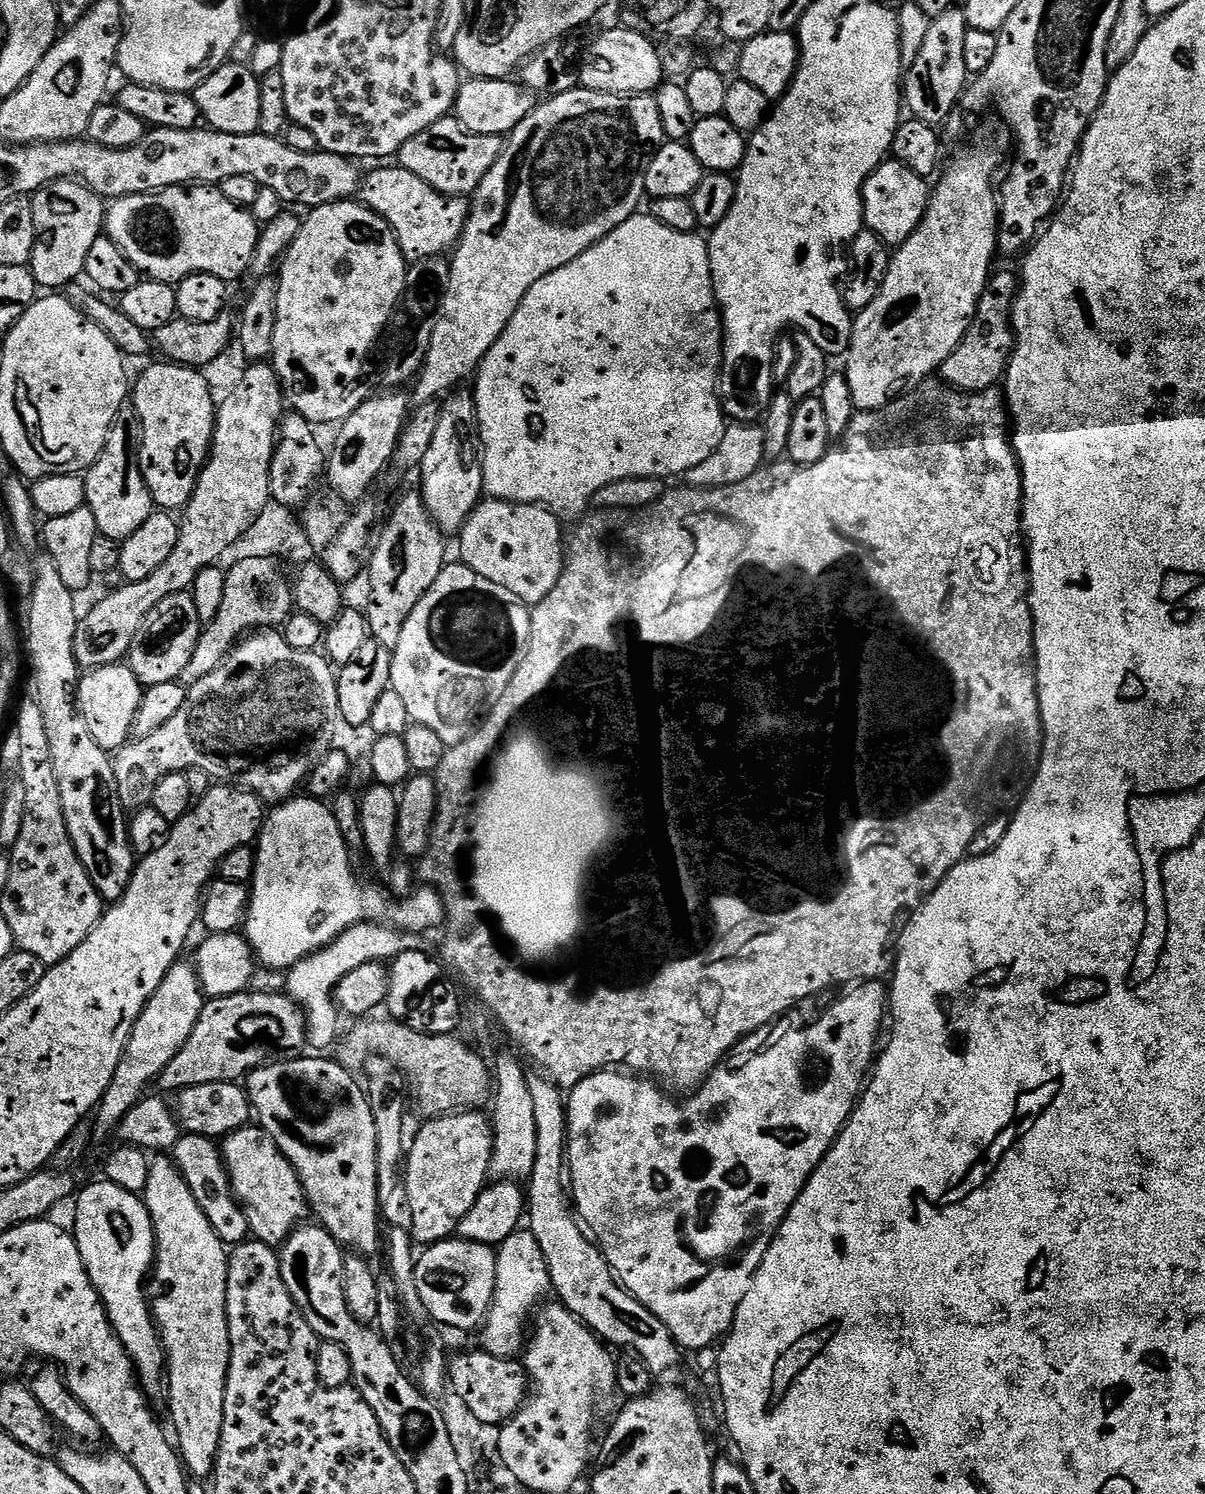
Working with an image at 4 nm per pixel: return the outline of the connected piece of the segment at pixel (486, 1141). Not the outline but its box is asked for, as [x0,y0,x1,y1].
[402,1110,492,1246]

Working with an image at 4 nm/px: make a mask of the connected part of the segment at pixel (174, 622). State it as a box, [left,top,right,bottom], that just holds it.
[126,592,201,689]

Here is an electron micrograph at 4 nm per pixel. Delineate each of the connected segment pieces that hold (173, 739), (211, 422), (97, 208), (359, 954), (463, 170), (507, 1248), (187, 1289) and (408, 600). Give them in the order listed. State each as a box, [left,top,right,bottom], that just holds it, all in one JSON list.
[[112,630,342,810],[130,363,218,510],[30,180,106,290],[286,922,425,1054],[398,115,505,197],[480,1230,551,1357],[142,1154,230,1477],[366,494,446,649]]

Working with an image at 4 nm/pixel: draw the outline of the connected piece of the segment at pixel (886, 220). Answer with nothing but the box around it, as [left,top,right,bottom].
[864,158,930,246]

